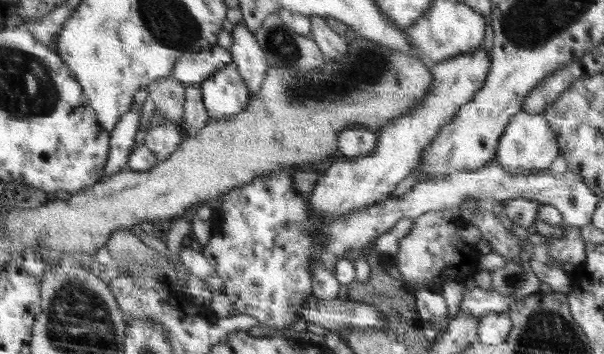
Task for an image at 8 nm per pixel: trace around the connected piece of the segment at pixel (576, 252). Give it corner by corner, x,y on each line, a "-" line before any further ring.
570,225
564,226
568,234
560,238
547,237
550,239
547,252
555,259
555,265
562,265
566,262
581,265
588,256
588,244
580,235
580,228

